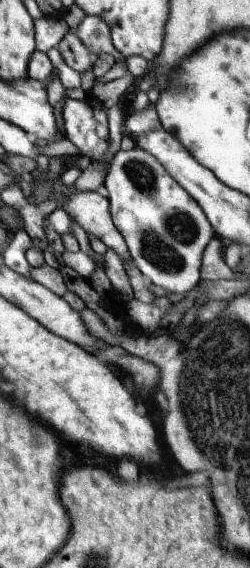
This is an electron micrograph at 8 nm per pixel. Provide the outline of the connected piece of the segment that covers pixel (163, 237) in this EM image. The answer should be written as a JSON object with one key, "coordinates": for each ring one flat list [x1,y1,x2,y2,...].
{"coordinates":[[134,147,130,151,118,151,112,170,105,181,104,193,111,204,114,224,124,237,134,264,150,279,150,283,169,293,184,295,197,287,202,279,201,268,204,249,214,239,214,229,204,215,194,196,190,196,150,152]]}

